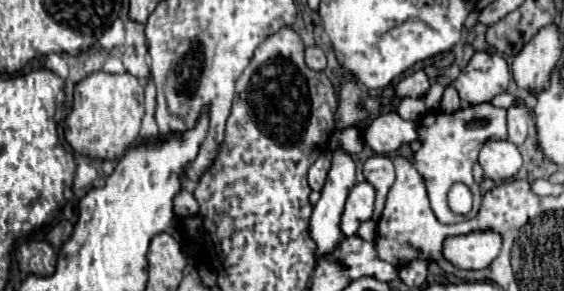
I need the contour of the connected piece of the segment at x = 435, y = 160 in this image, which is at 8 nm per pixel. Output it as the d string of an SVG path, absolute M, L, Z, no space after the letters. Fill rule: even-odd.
M481 103L481 105L473 105L469 109L457 111L457 115L445 115L441 111L429 113L423 117L423 121L417 123L417 131L419 131L419 139L423 139L423 147L415 153L413 165L425 177L433 213L437 215L437 219L441 219L441 223L457 223L457 221L471 219L473 215L477 215L477 209L481 203L481 193L479 193L479 187L473 179L471 169L473 169L473 163L477 161L479 149L485 141L507 137L505 109L493 107L491 103ZM455 183L467 185L473 193L473 209L465 217L455 215L447 203L447 193Z

